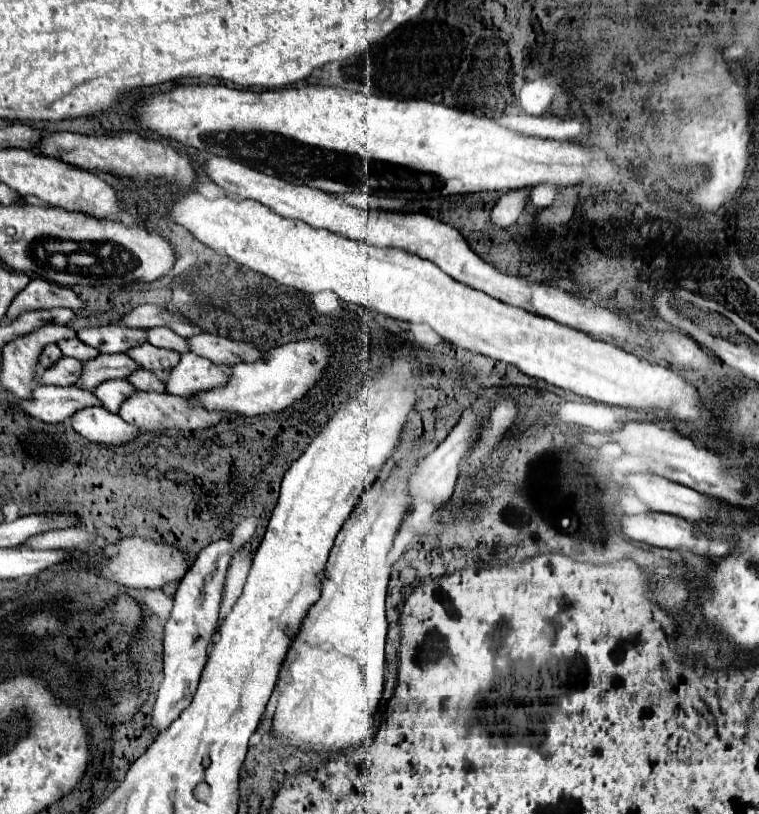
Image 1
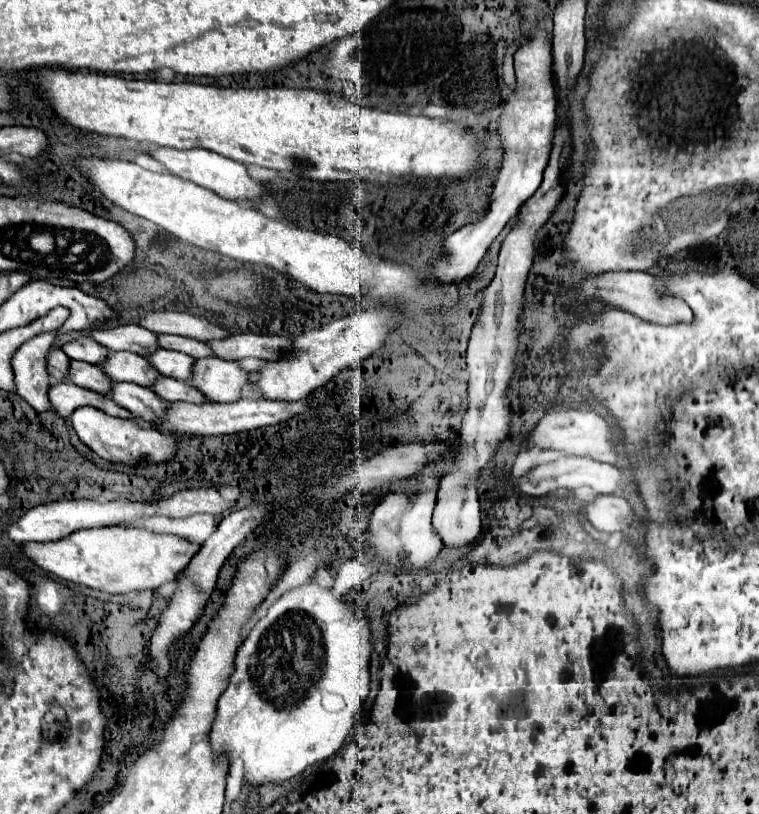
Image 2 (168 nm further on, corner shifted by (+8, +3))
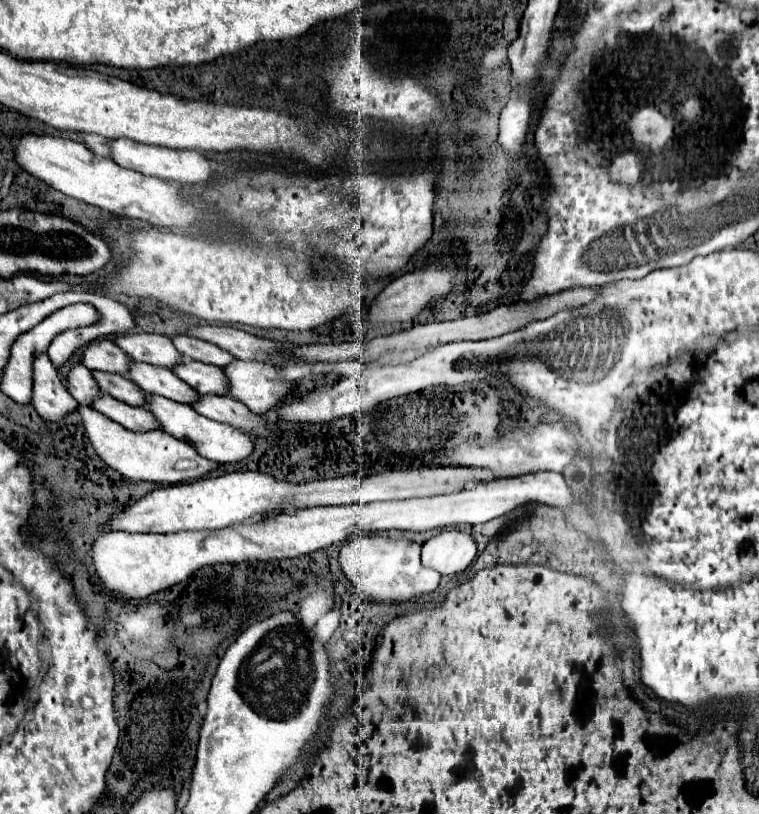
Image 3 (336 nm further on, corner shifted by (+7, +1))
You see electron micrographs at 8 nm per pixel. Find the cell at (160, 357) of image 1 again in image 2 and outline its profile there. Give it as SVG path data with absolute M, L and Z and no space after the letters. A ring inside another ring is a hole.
M159 348L147 356L147 362L151 362L151 366L163 376L171 376L175 380L187 380L191 376L191 366L195 358L181 352Z

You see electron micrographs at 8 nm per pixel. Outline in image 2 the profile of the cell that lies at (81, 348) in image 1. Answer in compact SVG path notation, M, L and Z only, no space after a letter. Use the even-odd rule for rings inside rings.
M83 336L79 340L71 340L71 342L63 344L61 350L71 360L83 360L83 362L89 362L89 364L101 364L107 358L107 354L109 354L91 336Z

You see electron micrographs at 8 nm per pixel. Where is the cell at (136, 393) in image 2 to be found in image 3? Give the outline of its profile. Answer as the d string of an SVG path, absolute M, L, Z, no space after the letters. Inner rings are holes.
M148 394L148 404L144 408L148 408L158 418L164 432L172 434L174 438L186 440L188 444L192 444L198 450L200 456L204 456L208 460L214 460L214 462L220 462L220 464L240 462L240 460L248 458L252 454L252 450L254 450L252 440L244 432L240 432L240 430L236 430L236 428L232 428L228 424L204 418L204 416L196 414L196 410L192 410L192 406L188 406L188 404L180 404L180 402L168 400L164 396Z

